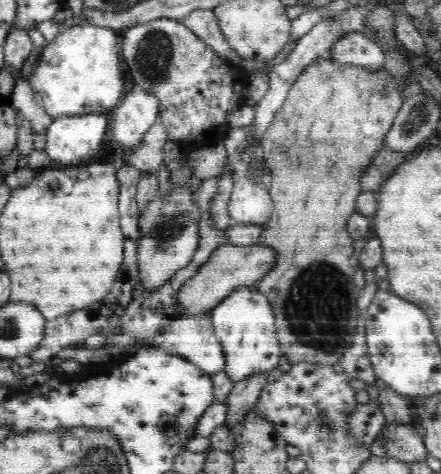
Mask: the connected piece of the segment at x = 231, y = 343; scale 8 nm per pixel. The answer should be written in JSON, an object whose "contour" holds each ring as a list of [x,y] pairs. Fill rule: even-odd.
{"contour":[[[244,284],[234,288],[222,302],[209,313],[215,336],[219,338],[225,352],[225,374],[237,383],[243,378],[261,372],[269,372],[279,365],[282,356],[279,332],[276,330],[272,302],[259,288]]]}

